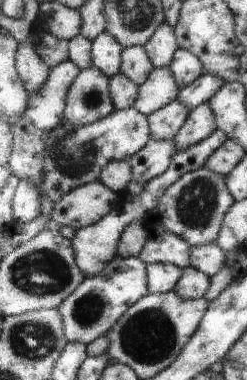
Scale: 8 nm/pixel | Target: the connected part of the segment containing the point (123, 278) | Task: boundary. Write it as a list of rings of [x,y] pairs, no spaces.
[[[137,256],[123,257],[106,266],[102,274],[88,277],[86,282],[62,305],[65,317],[65,333],[70,342],[83,342],[90,346],[102,337],[108,336],[126,313],[140,299],[151,294],[149,289],[148,265]]]

